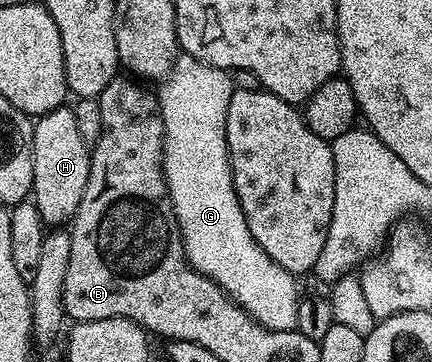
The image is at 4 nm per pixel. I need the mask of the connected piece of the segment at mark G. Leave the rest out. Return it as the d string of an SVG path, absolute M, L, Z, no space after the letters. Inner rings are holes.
M182 53L160 86L156 94L166 134L162 139L162 172L178 218L186 260L204 277L220 284L266 330L295 330L299 280L256 245L232 181L226 140L228 101L232 101L236 89L231 72L209 67Z

